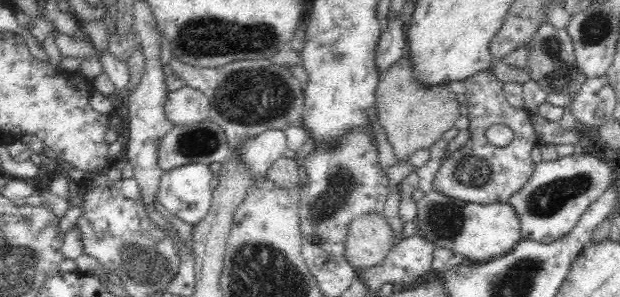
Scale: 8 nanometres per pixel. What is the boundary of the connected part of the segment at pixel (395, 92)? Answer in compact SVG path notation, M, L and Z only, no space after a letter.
M408 48L397 63L381 72L375 93L376 114L387 134L387 141L393 148L397 163L407 162L417 150L431 148L433 143L442 139L446 131L455 126L461 115L460 106L454 94L448 90L450 87L447 84L435 88L419 84L412 74Z

